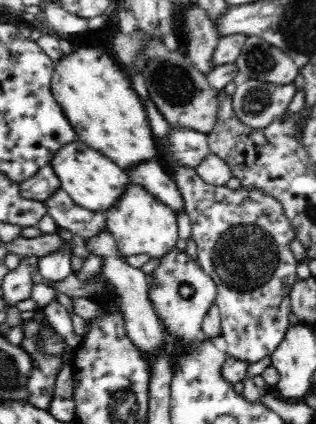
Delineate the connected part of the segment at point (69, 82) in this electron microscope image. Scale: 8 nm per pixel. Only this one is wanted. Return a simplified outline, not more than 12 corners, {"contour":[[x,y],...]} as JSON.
{"contour":[[79,37],[52,95],[78,140],[126,170],[157,158],[145,100]]}

